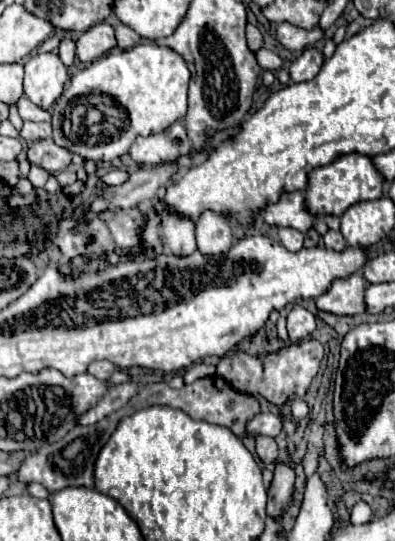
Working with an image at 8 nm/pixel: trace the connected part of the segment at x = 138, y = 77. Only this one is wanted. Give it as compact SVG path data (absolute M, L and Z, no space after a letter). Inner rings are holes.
M141 42L129 50L119 50L115 47L109 51L107 56L91 62L87 68L79 70L69 84L63 90L63 96L53 108L53 138L59 146L67 148L69 152L75 152L87 160L115 160L127 152L127 146L131 140L141 134L157 134L169 128L173 122L181 120L187 114L187 90L189 90L189 80L191 80L191 70L187 62L171 48L151 44L151 42ZM89 92L103 92L113 96L127 112L129 116L129 128L121 132L117 140L111 140L109 144L97 144L97 142L79 142L79 134L69 134L63 130L63 110L69 106L73 98L79 98Z

